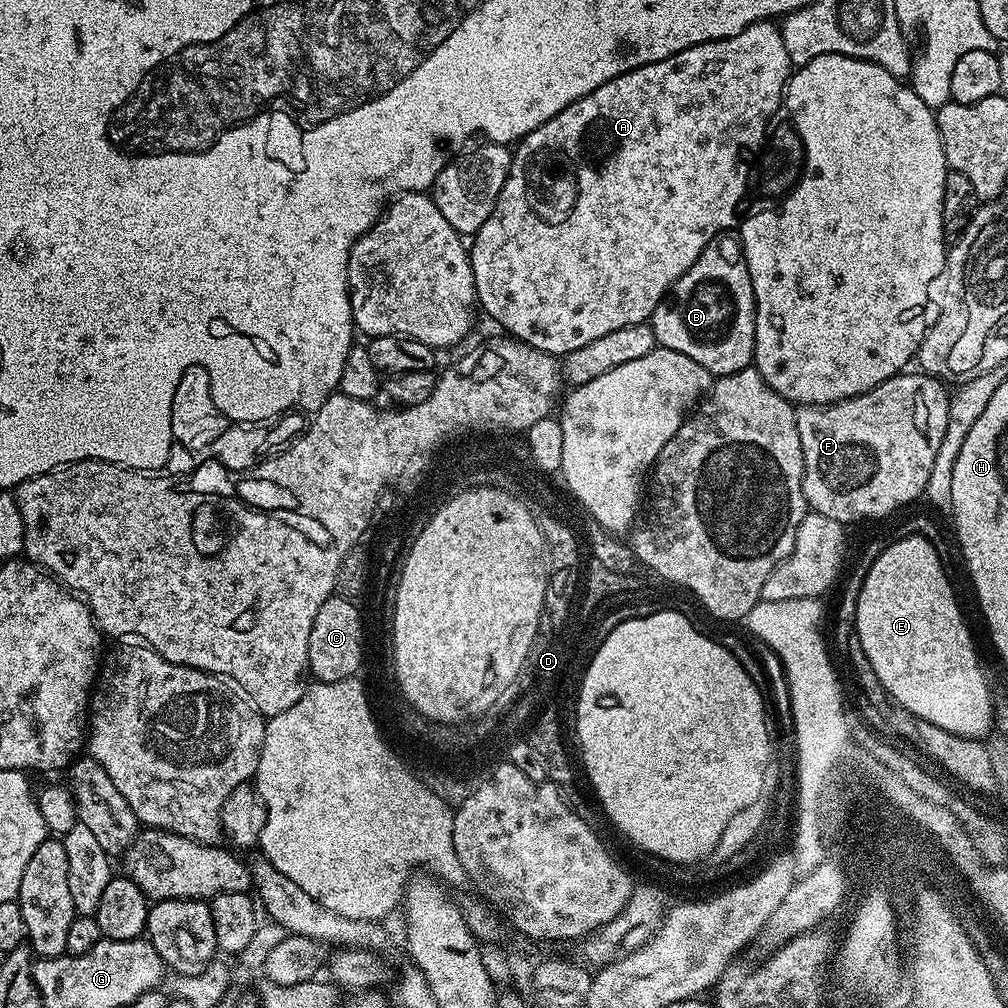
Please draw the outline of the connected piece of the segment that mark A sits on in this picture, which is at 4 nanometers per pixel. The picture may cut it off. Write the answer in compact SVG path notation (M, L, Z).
M760 20L730 38L695 44L662 62L623 72L535 128L515 145L510 174L502 186L502 194L498 194L498 202L490 218L482 222L470 240L474 286L482 312L490 319L497 320L511 339L521 340L557 358L578 350L578 346L594 342L594 338L603 338L613 330L622 330L622 326L651 321L652 311L664 301L678 278L682 278L682 274L694 266L704 247L715 236L737 227L736 207L748 188L748 171L751 168L753 171L754 161L765 143L768 119L776 111L781 111L784 89L788 87L788 78L793 71L794 65L790 62L790 54L786 54L786 42L779 27L767 20Z

